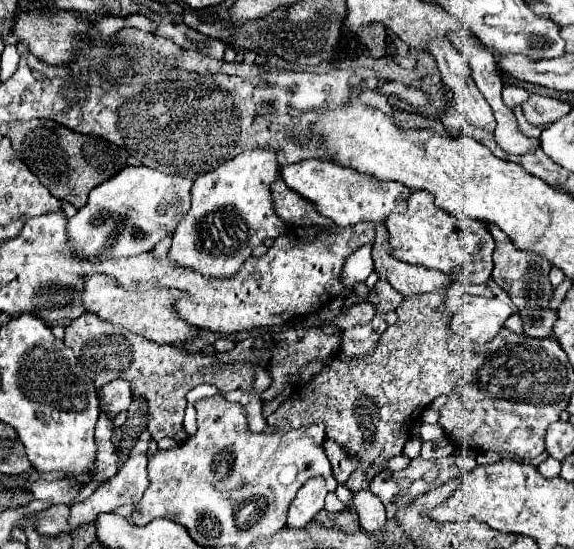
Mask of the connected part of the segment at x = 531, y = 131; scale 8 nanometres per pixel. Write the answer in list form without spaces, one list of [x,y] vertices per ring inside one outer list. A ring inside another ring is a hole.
[[[521,106],[513,108],[513,114],[517,116],[519,130],[523,132],[523,134],[525,134],[529,138],[540,138],[541,133],[544,130],[544,127],[533,125],[529,123],[527,120],[525,120],[525,116],[523,116],[523,112],[521,112]]]

